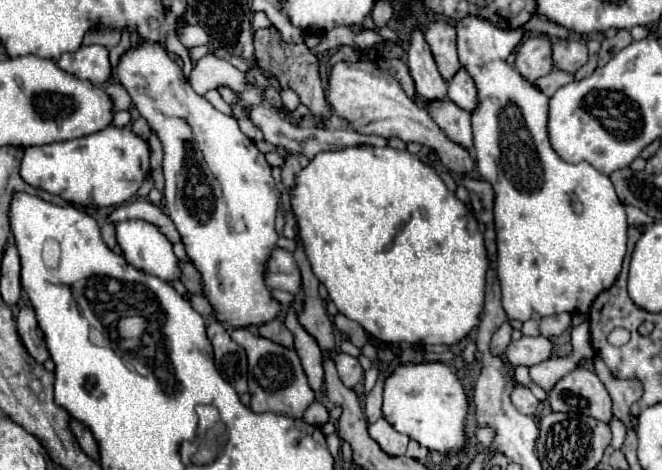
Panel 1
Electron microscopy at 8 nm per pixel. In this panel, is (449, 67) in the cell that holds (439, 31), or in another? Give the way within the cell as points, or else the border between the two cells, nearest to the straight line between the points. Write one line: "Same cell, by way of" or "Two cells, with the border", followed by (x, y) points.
Same cell, by way of (453, 63)

